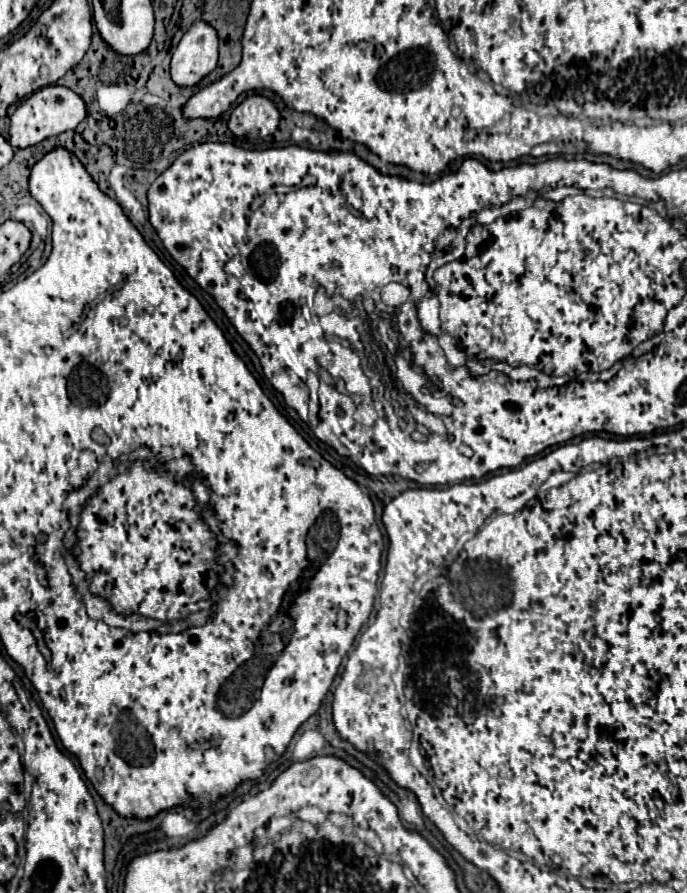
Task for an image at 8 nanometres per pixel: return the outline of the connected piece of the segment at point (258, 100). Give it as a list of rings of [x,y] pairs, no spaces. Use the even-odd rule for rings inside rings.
[[[251,94],[231,112],[229,128],[235,136],[257,140],[273,134],[279,126],[279,118],[281,114],[273,100],[261,94]]]

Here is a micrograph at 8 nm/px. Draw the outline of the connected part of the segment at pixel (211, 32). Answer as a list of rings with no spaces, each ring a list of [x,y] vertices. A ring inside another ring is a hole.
[[[199,20],[181,38],[171,58],[171,78],[179,86],[195,86],[217,66],[219,38],[211,24]]]

